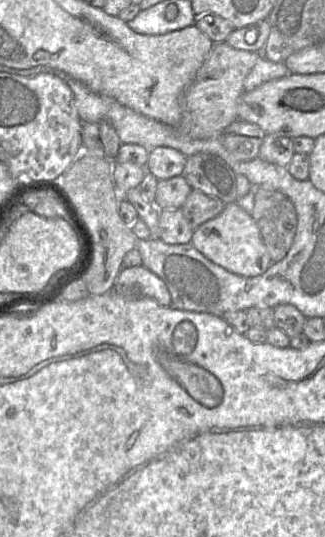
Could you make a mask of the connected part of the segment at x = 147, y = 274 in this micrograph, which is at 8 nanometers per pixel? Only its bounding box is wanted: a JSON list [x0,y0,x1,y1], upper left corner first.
[113,266,171,307]

